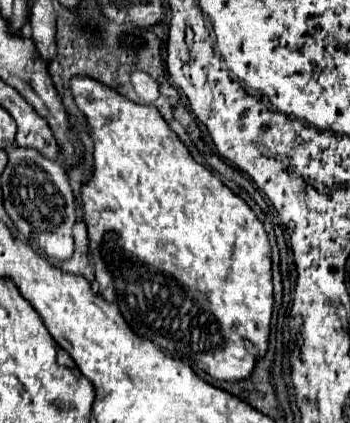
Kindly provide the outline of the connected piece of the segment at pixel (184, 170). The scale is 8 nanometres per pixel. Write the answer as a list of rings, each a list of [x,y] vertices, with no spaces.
[[[75,75],[71,79],[71,93],[77,103],[77,109],[85,115],[87,125],[91,129],[91,139],[95,143],[93,161],[95,171],[89,177],[87,183],[81,187],[81,201],[85,211],[85,225],[89,231],[89,255],[95,269],[95,279],[99,283],[99,295],[109,301],[117,303],[123,319],[129,323],[129,327],[153,341],[163,351],[171,353],[173,357],[199,367],[213,379],[221,381],[237,381],[251,375],[255,363],[265,355],[267,351],[267,339],[269,339],[269,327],[271,327],[271,311],[273,311],[273,283],[271,283],[271,247],[267,233],[263,229],[263,223],[255,217],[251,207],[237,197],[223,181],[219,181],[211,171],[207,171],[203,165],[195,163],[189,149],[179,141],[179,137],[169,129],[167,121],[161,117],[161,113],[151,105],[137,105],[111,89],[105,83],[99,83],[97,79]]]

